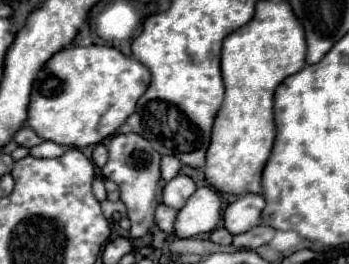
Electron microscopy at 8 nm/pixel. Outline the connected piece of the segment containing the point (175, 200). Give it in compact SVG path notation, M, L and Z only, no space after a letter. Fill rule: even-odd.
M178 174L164 186L164 204L180 210L194 192L196 192L196 184L192 182L192 178Z

